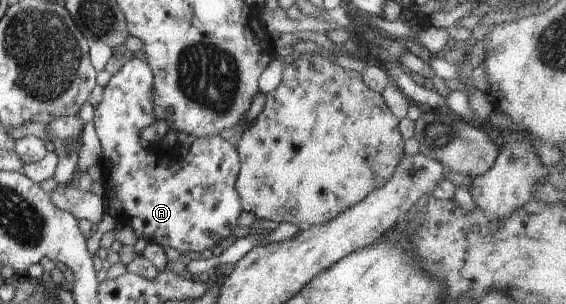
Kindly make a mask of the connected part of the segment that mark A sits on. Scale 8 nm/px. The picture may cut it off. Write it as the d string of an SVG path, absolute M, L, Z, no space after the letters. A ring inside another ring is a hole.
M142 59L123 60L121 69L113 74L104 87L100 105L95 107L94 120L102 153L100 166L103 169L105 182L110 179L110 190L120 201L122 210L120 222L132 227L138 238L144 237L148 242L164 247L172 247L180 252L194 251L202 253L205 249L213 250L222 239L232 234L239 225L238 217L242 213L240 197L235 191L235 184L240 168L236 147L220 135L194 139L190 151L184 157L176 154L172 157L156 158L154 153L142 147L140 132L145 127L156 123L154 115L154 77L150 67Z

